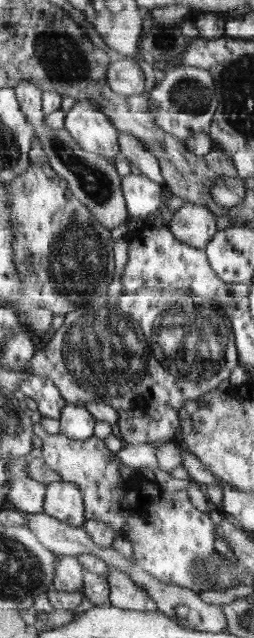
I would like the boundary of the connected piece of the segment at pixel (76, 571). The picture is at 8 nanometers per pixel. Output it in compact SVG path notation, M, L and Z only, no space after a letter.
M57 554L53 585L60 591L84 592L85 572L76 556Z

